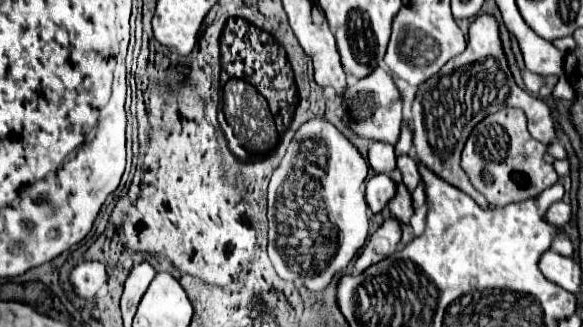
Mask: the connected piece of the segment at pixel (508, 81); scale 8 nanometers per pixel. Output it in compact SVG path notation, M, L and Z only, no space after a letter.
M477 16L469 28L467 50L447 62L443 70L419 88L413 102L413 148L417 158L427 164L437 176L459 190L473 190L467 174L461 168L461 152L473 128L491 112L501 110L503 106L521 108L529 120L529 132L539 142L551 142L555 136L553 120L549 108L542 99L529 96L521 90L509 68L501 50L499 30L493 16Z

